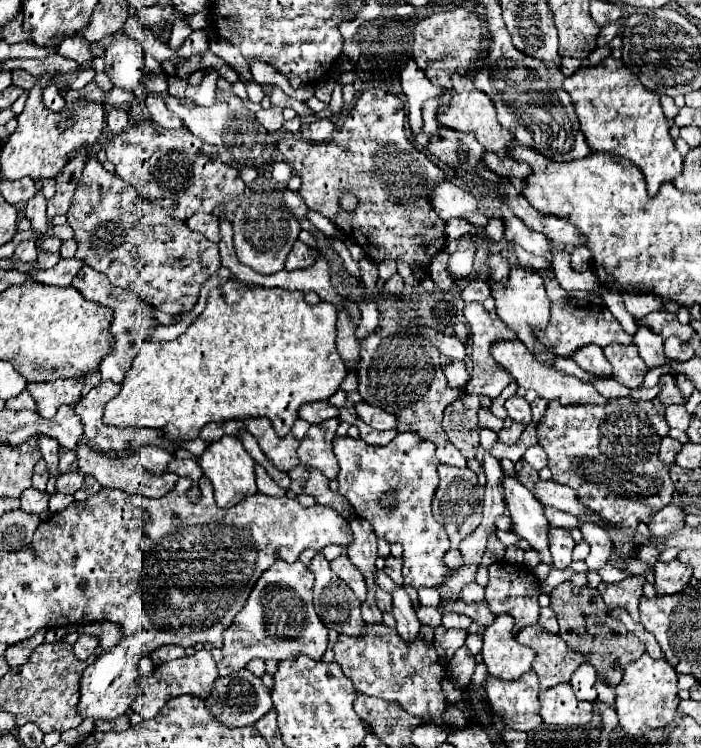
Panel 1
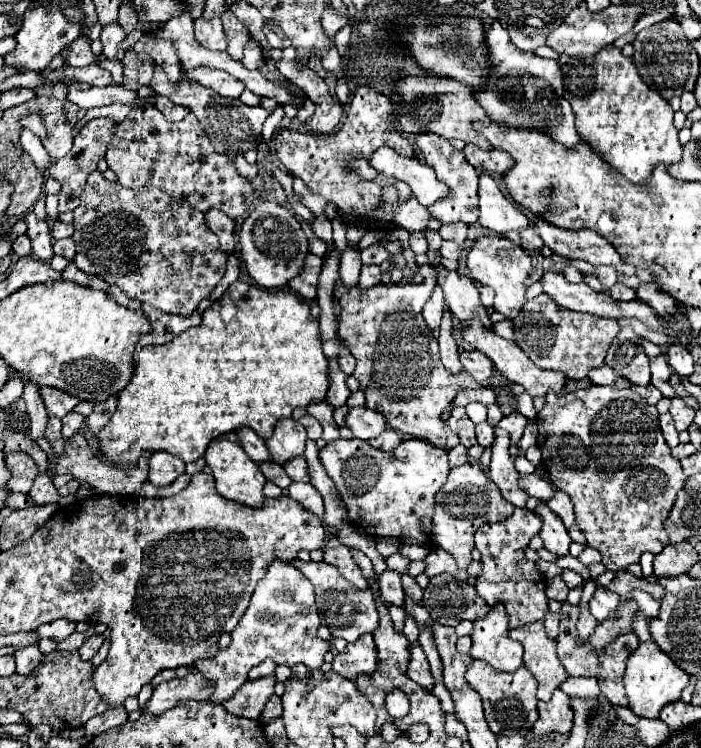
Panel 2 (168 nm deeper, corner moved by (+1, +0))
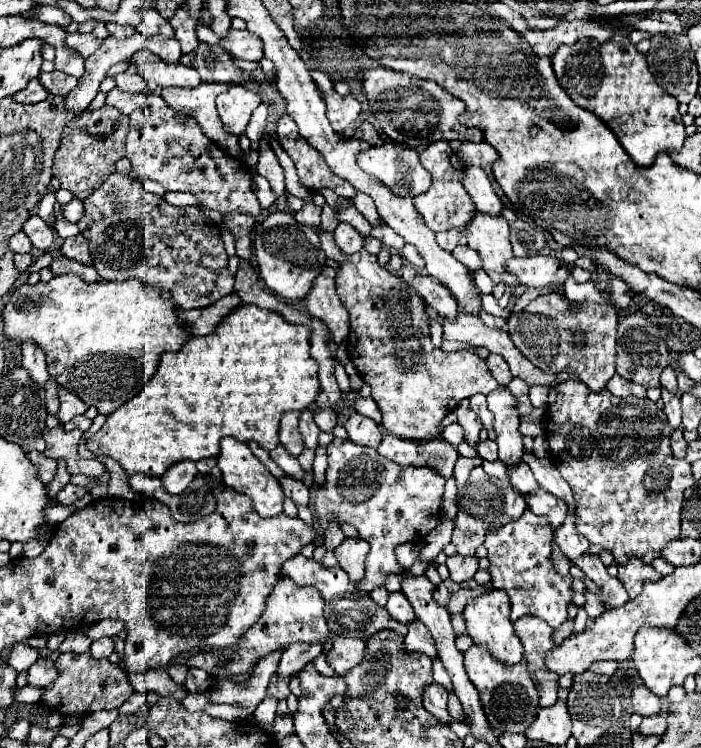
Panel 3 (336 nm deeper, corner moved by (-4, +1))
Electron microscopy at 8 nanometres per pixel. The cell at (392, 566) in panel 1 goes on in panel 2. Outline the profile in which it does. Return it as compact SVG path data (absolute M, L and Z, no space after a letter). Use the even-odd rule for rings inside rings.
M387 569L379 575L379 587L381 587L381 601L385 605L403 605L405 593L401 587L401 573Z

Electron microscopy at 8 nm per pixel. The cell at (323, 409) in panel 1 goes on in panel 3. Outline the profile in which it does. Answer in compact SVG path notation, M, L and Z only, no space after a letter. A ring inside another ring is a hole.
M304 410L300 414L300 434L304 438L304 446L306 448L316 448L318 446L320 428L314 424L314 414L310 410Z

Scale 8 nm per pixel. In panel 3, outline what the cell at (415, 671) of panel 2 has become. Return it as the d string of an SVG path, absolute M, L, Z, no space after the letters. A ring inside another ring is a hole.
M432 684L430 688L426 688L426 692L424 692L424 708L432 716L436 716L440 724L450 726L452 718L448 714L448 692L442 686Z

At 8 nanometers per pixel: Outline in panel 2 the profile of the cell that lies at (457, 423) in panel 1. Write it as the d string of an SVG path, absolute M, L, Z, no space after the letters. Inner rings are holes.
M453 405L451 413L449 413L449 427L459 435L461 443L463 443L465 447L471 447L471 445L477 443L477 437L475 437L475 423L467 417L465 407Z

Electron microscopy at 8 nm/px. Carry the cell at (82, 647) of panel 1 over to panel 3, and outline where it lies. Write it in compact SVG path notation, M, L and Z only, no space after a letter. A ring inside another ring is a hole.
M100 638L100 640L94 640L90 652L92 652L94 658L108 658L108 656L114 652L114 638Z

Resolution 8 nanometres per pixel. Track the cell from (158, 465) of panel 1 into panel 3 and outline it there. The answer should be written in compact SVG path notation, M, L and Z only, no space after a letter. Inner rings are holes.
M184 460L182 464L174 464L172 468L168 468L160 480L164 488L170 490L172 494L182 494L188 488L188 484L196 478L196 474L198 474L196 464Z

